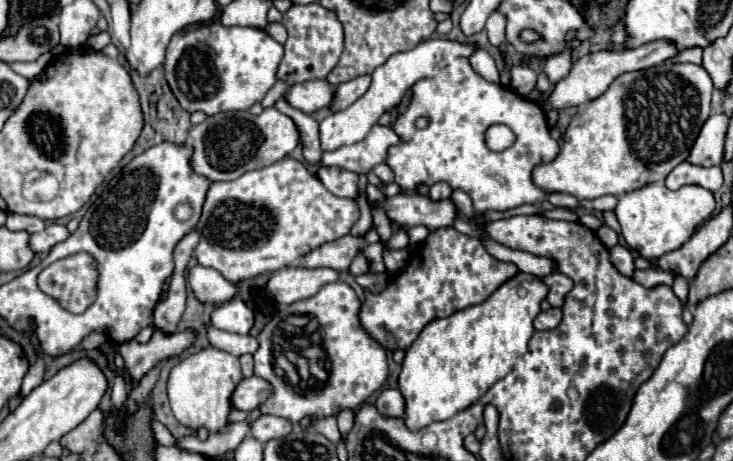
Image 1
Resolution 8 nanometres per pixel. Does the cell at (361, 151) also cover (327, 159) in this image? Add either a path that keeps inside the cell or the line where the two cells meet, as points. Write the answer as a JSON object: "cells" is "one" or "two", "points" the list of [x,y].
{"cells":"one","points":[[344,153]]}

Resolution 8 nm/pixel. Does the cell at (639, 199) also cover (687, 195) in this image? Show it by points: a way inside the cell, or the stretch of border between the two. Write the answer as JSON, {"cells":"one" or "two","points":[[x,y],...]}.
{"cells":"one","points":[[645,199]]}

